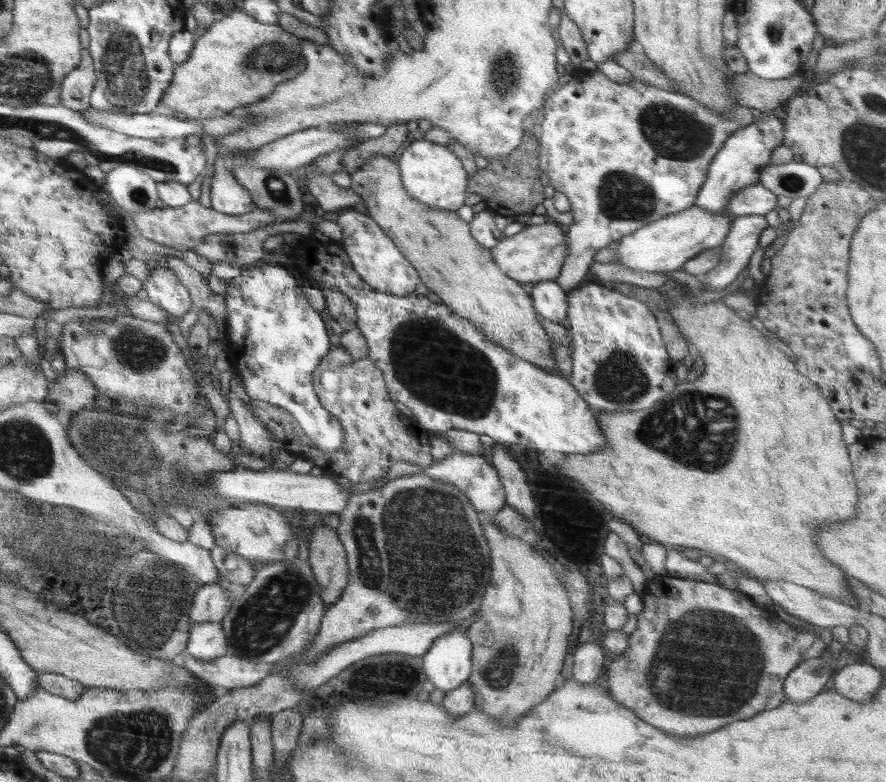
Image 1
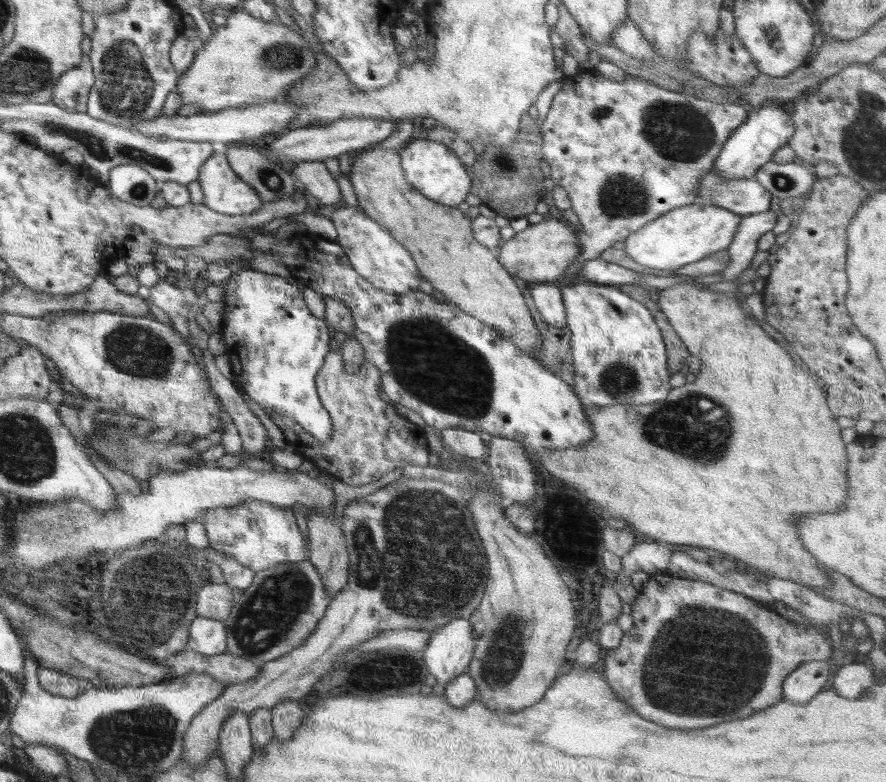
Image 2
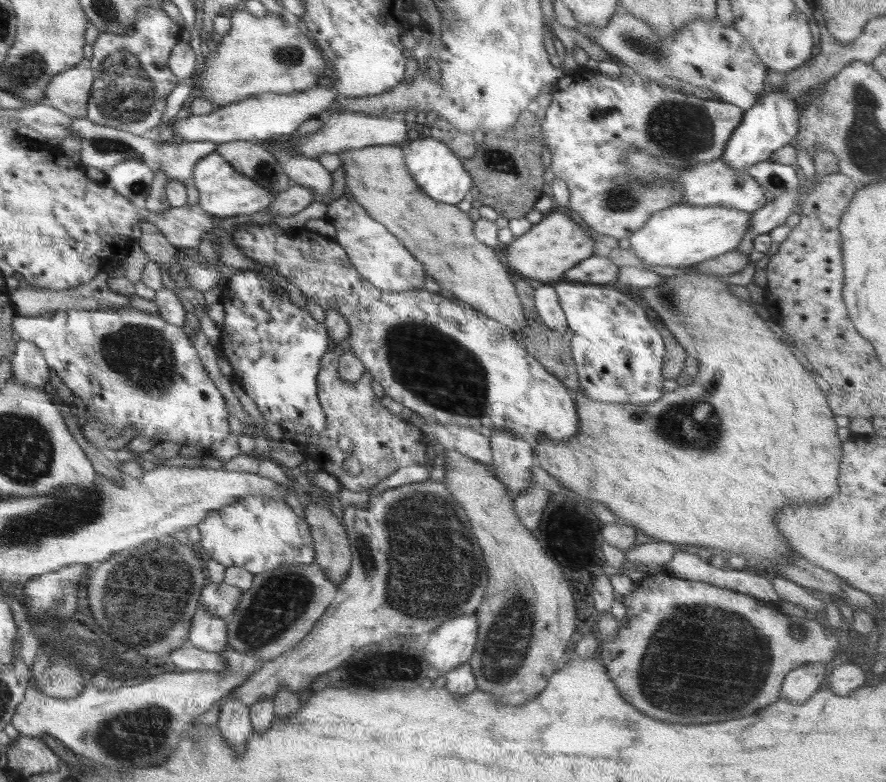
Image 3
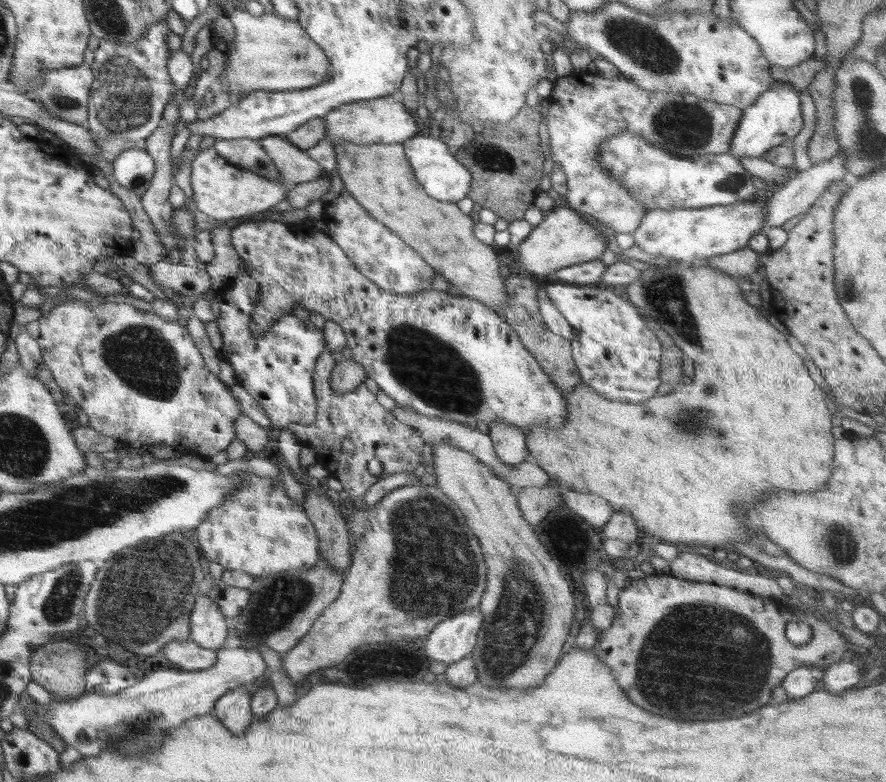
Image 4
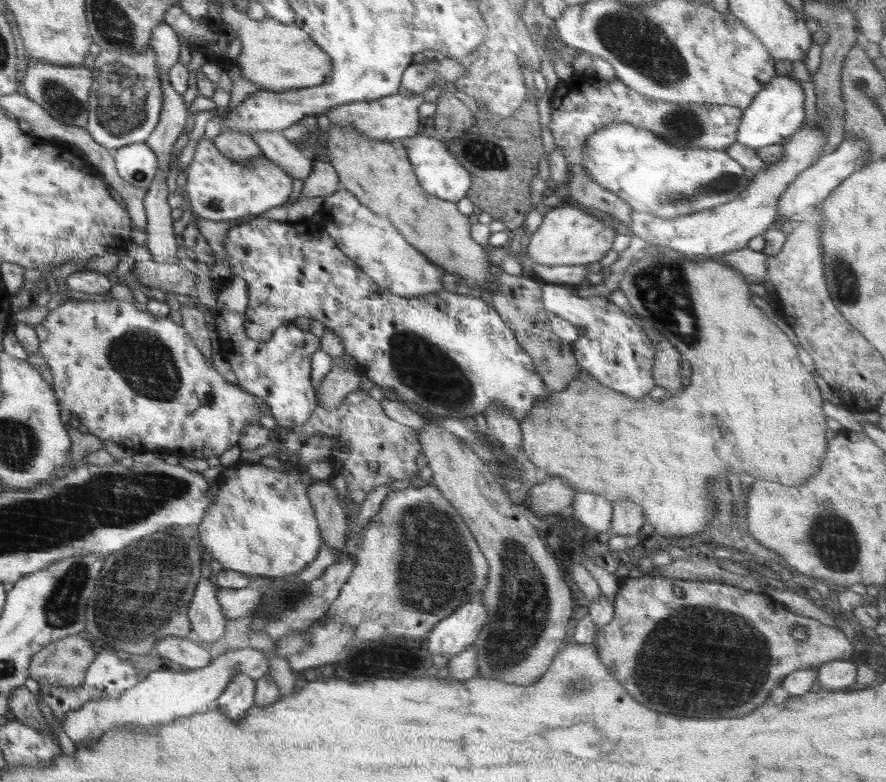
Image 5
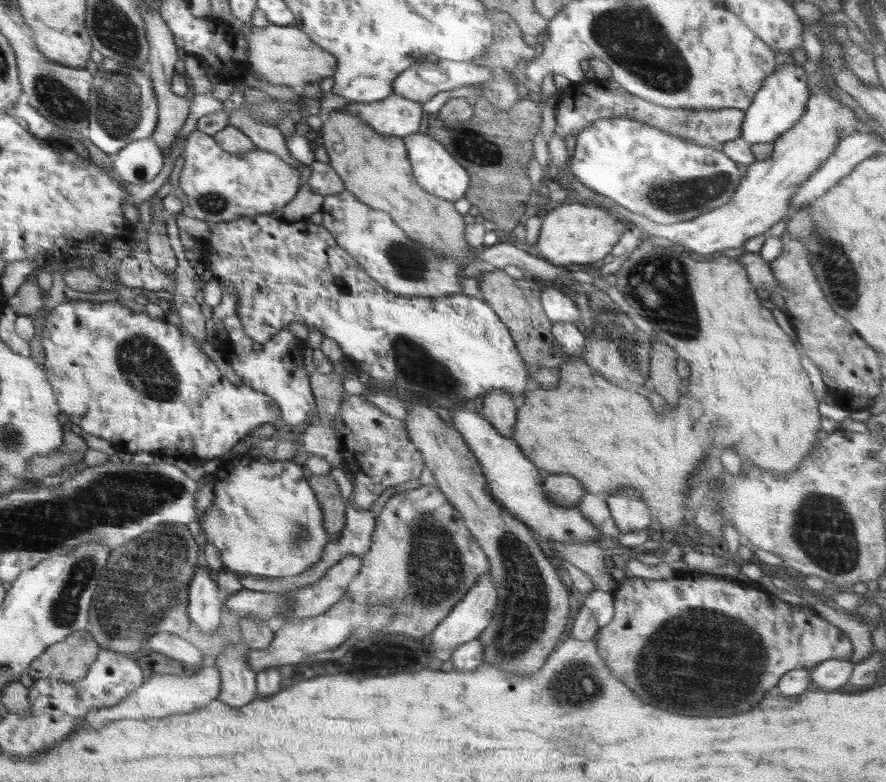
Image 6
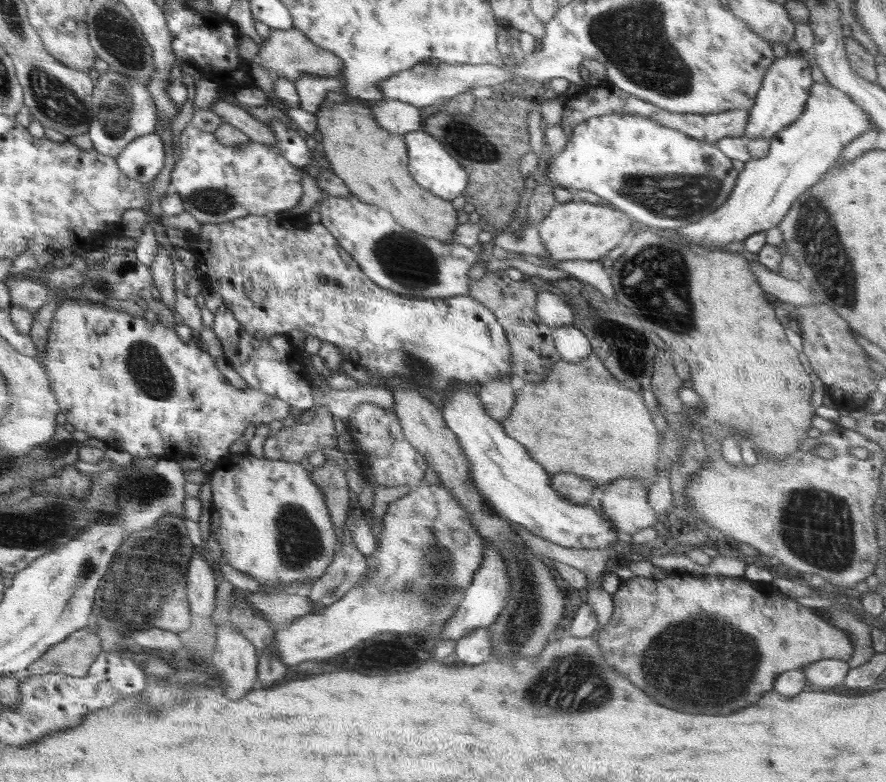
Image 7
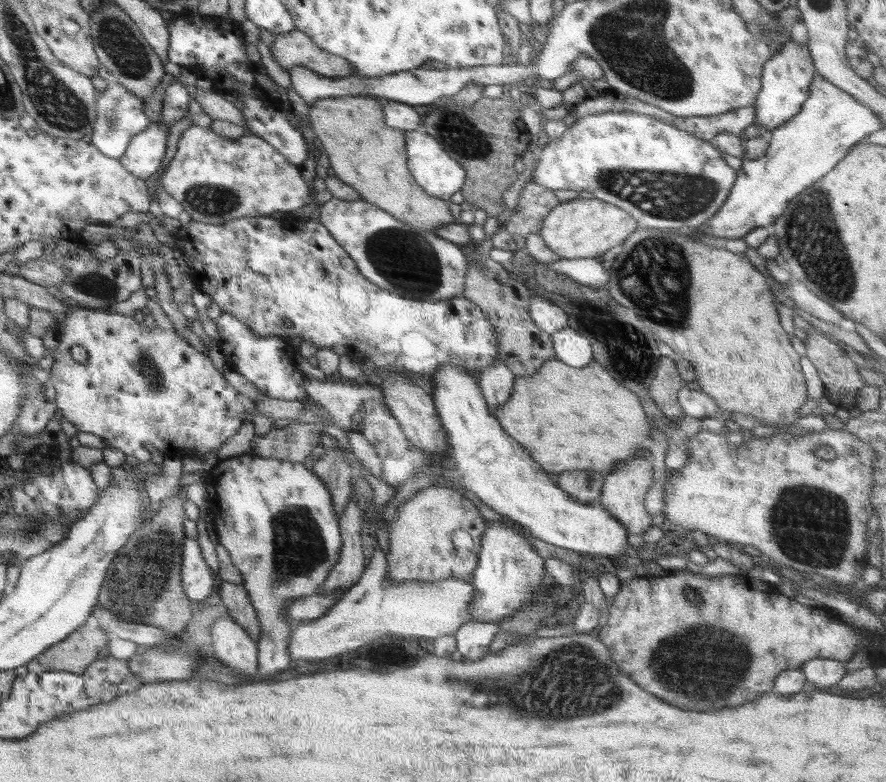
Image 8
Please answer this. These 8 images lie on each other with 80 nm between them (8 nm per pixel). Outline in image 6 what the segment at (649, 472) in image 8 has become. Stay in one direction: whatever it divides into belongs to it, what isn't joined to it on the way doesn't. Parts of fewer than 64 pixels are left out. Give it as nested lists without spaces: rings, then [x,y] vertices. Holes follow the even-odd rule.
[[[616,489],[605,501],[610,509],[610,514],[614,524],[616,524],[616,528],[620,529],[623,533],[647,529],[649,525],[654,524],[652,518],[654,512],[651,511],[651,508],[634,489]]]

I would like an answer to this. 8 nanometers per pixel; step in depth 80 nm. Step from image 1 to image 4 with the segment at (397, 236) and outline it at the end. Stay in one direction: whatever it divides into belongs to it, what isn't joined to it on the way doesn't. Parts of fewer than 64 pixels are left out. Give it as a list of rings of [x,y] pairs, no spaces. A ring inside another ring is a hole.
[[[336,141],[337,176],[344,184],[345,191],[352,195],[375,219],[383,222],[402,240],[413,248],[432,268],[435,274],[444,276],[451,286],[462,291],[464,297],[470,297],[490,307],[501,314],[501,308],[507,305],[507,294],[504,288],[504,277],[500,275],[500,263],[491,246],[480,242],[473,235],[475,225],[469,214],[462,213],[456,203],[439,201],[426,193],[417,182],[409,160],[406,160],[404,147],[401,143],[370,143],[354,144],[346,141]]]

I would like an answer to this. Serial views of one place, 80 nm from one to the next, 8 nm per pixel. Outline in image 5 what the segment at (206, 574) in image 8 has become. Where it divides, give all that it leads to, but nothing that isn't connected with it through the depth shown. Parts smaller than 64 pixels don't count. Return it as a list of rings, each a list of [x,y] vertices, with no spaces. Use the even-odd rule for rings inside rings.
[[[204,579],[195,586],[188,618],[192,622],[192,630],[207,643],[222,639],[226,616],[217,599],[217,588]]]

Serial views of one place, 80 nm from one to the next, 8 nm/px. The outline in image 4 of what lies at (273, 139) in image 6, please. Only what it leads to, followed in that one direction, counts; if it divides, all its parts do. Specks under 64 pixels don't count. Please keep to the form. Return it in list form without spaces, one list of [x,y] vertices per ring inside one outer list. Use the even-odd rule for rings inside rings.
[[[268,135],[257,141],[274,161],[281,176],[291,185],[328,175],[325,169],[306,153],[305,149],[298,148],[283,136]]]

